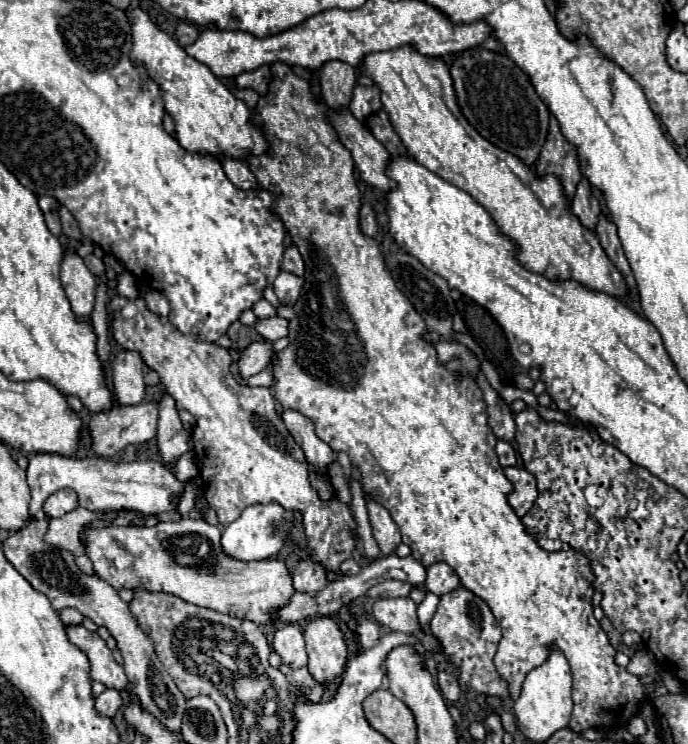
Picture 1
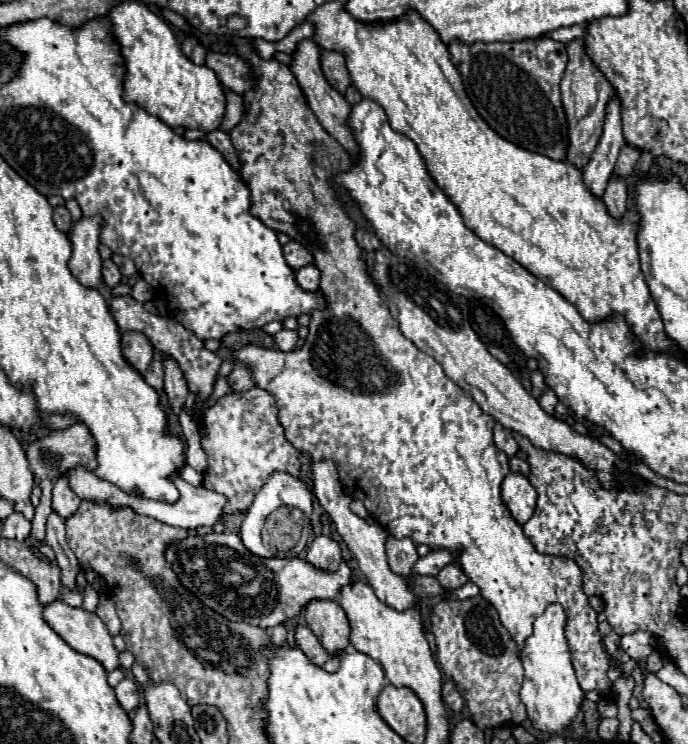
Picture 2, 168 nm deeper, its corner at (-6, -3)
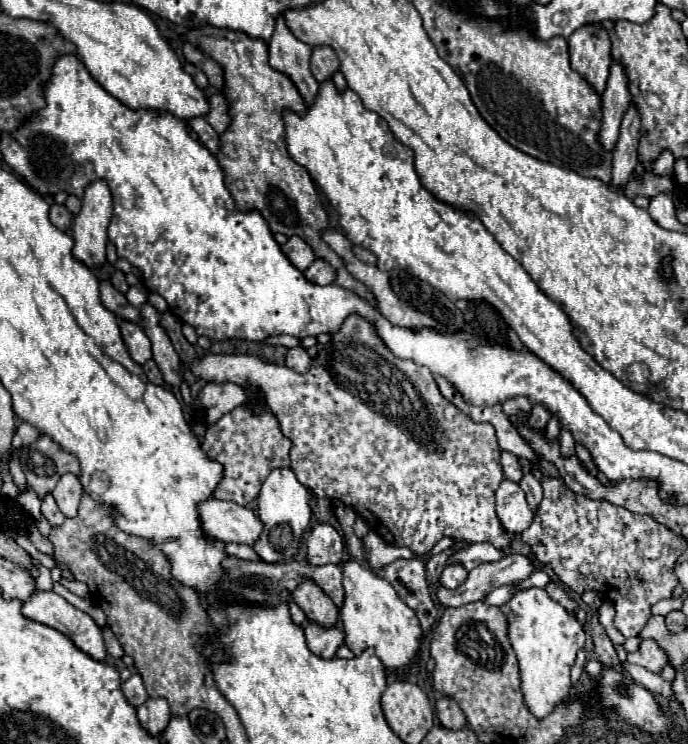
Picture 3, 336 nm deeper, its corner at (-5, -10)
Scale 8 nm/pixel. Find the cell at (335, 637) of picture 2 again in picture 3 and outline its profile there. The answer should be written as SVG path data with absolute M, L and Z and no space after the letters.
M303 580L291 594L293 602L303 608L309 620L319 622L321 626L335 626L337 624L337 606L331 602L331 598L313 582Z

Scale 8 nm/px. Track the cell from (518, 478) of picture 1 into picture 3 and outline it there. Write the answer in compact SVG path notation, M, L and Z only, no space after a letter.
M503 480L497 488L497 516L507 532L521 534L533 522L533 510L527 506L525 494L519 484Z

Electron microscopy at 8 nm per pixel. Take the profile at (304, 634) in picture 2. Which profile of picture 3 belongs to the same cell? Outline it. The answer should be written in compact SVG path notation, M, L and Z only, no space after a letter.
M311 622L305 628L305 638L307 638L307 646L311 648L313 654L319 654L321 658L333 658L337 648L345 640L345 634L337 626L325 628L325 626L319 626L319 624Z

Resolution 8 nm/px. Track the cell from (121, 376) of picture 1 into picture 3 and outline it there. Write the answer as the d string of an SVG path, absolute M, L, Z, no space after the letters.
M119 320L119 328L121 328L123 340L131 358L139 364L145 364L151 358L151 342L145 330L137 322L131 322L131 320Z

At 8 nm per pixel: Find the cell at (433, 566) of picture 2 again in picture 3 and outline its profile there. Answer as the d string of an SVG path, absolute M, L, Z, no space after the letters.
M481 542L481 544L471 544L465 550L459 550L455 556L449 558L449 564L463 562L467 566L467 570L473 570L475 566L479 566L483 562L497 562L503 556L505 556L505 550L499 550L489 542Z

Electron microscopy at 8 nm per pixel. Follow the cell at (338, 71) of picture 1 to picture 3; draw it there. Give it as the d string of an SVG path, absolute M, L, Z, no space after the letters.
M315 46L311 54L311 74L315 76L317 82L329 80L335 70L339 70L339 60L337 54L333 52L331 46Z

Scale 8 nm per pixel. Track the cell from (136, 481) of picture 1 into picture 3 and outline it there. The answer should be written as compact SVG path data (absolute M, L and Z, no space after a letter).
M213 498L211 502L203 502L203 506L199 506L199 512L203 530L223 542L253 546L265 526L251 508L217 498Z

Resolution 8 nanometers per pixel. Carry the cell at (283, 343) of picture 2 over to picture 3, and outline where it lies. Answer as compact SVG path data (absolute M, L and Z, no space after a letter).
M291 348L285 356L285 364L295 372L307 372L311 366L311 356L303 348Z

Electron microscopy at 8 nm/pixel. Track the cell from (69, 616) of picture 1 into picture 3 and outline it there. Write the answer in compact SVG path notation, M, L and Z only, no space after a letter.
M51 492L43 496L43 500L41 500L41 512L43 512L43 516L49 520L49 524L51 524L51 526L61 526L61 524L63 524L63 520L65 520L65 516L63 516L63 514L61 514L61 510L57 508L55 498L53 498L53 494L51 494Z

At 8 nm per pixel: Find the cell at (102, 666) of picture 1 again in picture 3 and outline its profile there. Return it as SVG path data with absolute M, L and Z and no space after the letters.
M35 590L35 592L31 594L31 598L29 598L27 602L23 602L21 614L23 614L25 618L31 618L31 620L35 620L35 622L41 622L41 624L45 624L45 626L51 626L51 628L63 632L65 636L69 636L69 638L77 644L77 648L81 648L83 652L87 652L91 658L95 658L95 660L105 660L107 650L105 650L105 642L103 642L103 636L101 636L101 628L93 622L93 618L91 618L89 614L77 610L75 606L71 606L63 596L55 594L53 590L47 590L47 592Z

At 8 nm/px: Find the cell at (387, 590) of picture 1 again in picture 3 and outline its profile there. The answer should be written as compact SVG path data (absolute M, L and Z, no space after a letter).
M509 554L493 564L479 564L469 572L469 578L455 590L439 588L437 598L443 606L463 606L469 602L485 600L485 596L499 586L529 578L537 566L525 554Z

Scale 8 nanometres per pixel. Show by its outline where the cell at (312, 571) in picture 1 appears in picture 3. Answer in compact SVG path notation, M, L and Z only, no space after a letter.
M315 524L307 540L307 562L321 564L341 564L343 558L343 538L331 524Z

